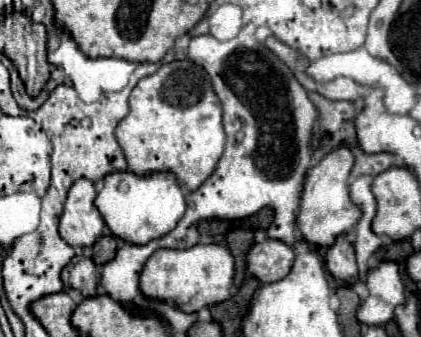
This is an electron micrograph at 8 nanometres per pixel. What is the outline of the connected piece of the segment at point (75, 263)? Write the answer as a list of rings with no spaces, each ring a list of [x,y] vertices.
[[[78,254],[62,270],[62,282],[66,288],[76,288],[84,296],[96,296],[98,288],[98,268],[92,258]]]

